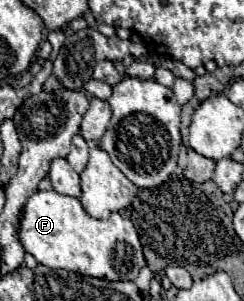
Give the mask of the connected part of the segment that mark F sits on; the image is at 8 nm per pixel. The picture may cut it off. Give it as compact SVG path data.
M45 191L45 193L33 193L27 203L21 209L19 217L19 231L17 237L27 253L31 253L39 263L43 263L49 269L67 269L89 277L109 279L109 281L135 281L139 275L139 269L145 265L139 235L133 227L133 223L119 213L111 213L107 219L93 219L83 207L81 201L69 195L61 195L57 191Z

